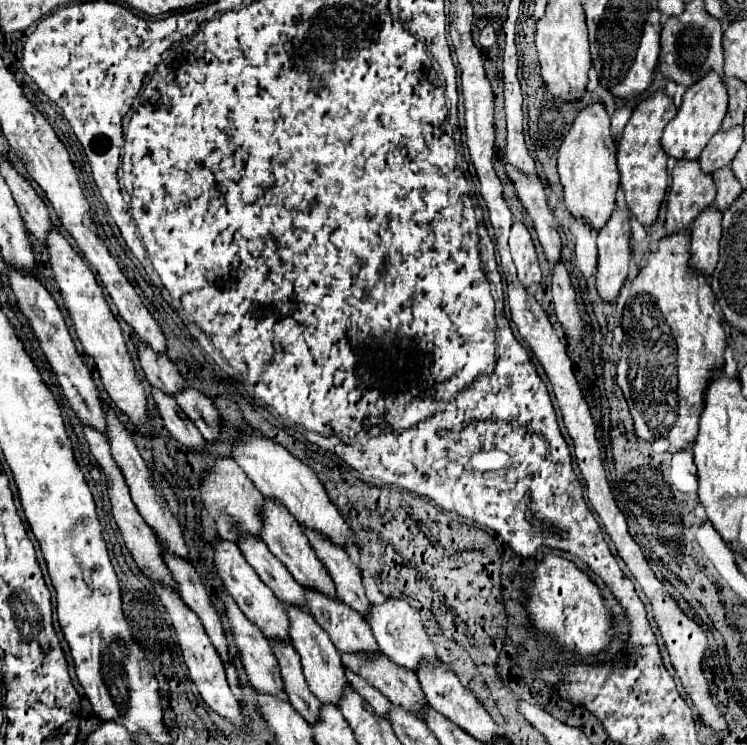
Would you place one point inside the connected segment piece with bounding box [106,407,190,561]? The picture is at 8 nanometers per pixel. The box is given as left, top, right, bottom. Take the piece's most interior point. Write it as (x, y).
(151, 505)

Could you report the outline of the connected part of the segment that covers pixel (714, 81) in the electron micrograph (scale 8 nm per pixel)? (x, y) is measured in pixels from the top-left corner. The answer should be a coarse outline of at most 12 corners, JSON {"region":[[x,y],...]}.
{"region":[[716,73],[686,89],[662,149],[698,159],[726,115]]}

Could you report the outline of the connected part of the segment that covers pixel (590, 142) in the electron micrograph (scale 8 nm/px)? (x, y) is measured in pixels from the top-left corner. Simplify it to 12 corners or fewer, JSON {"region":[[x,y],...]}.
{"region":[[578,113],[558,151],[564,205],[600,231],[620,181],[610,113]]}

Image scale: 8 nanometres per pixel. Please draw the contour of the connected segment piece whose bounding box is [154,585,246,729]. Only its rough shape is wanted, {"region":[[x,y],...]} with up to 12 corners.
{"region":[[154,585],[192,683],[214,713],[246,729],[214,645],[176,593]]}

